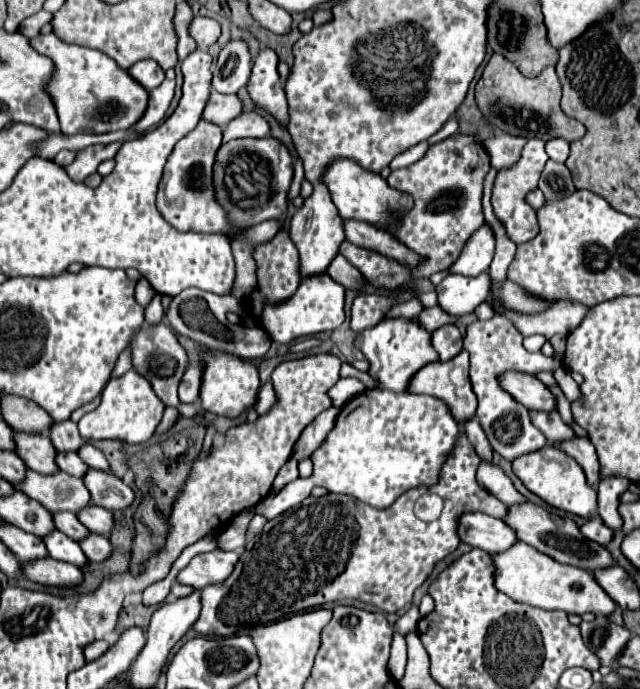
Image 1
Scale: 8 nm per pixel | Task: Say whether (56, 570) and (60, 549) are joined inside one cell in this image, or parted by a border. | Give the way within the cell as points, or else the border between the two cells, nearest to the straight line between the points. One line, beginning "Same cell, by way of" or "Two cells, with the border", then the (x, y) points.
Two cells, with the border (48, 556), (58, 559), (59, 561), (66, 561), (67, 563), (72, 563), (73, 565), (77, 565), (77, 567), (80, 568)

